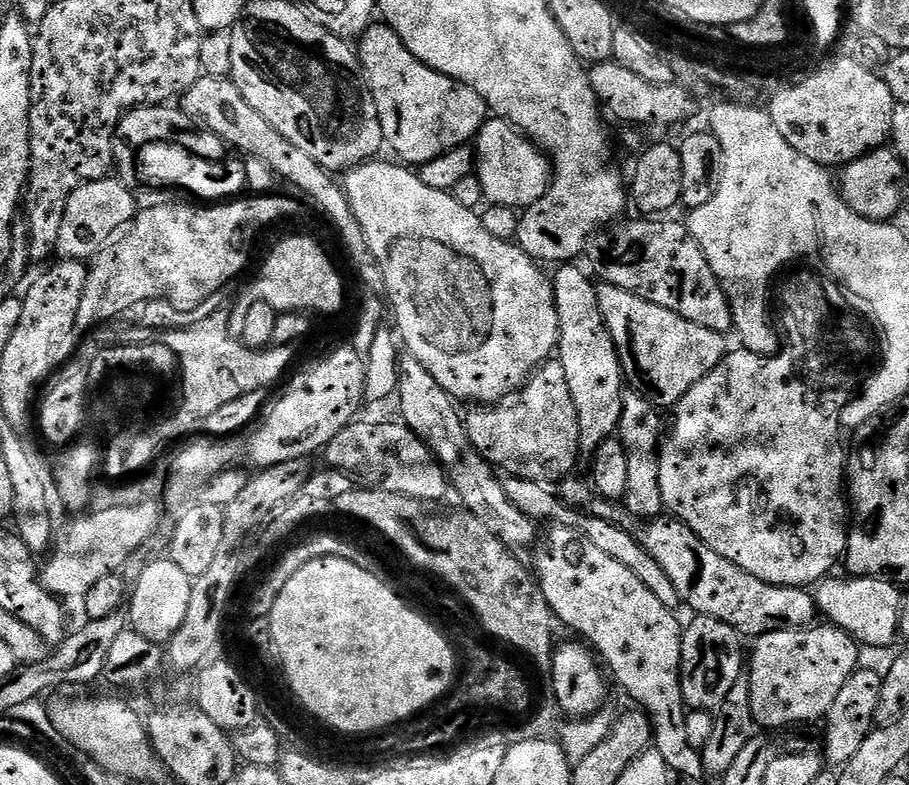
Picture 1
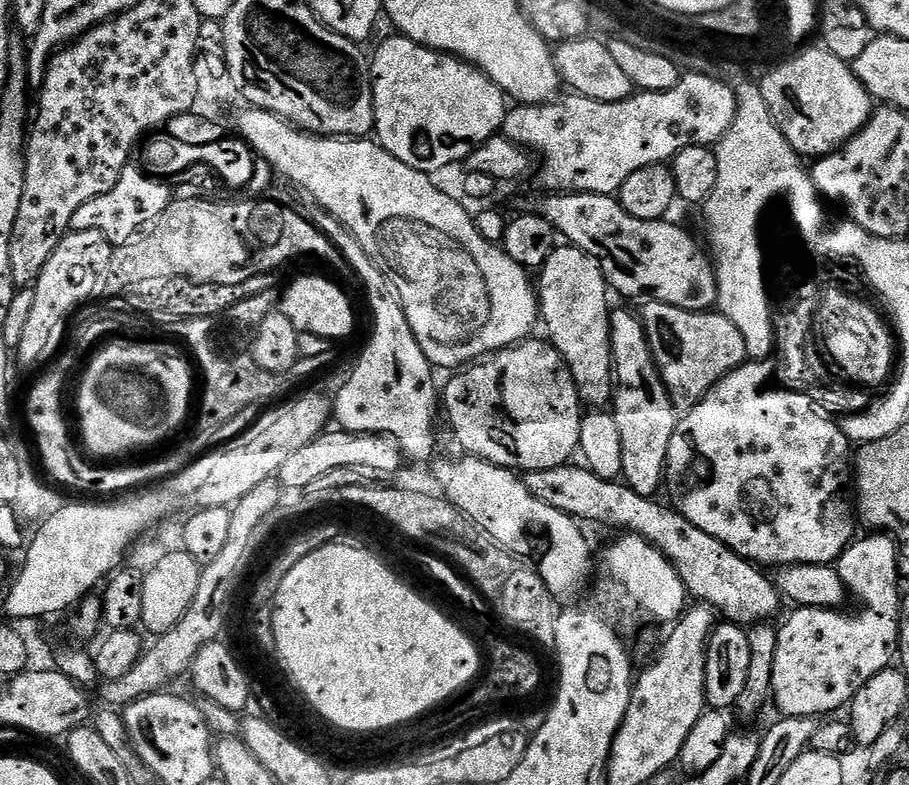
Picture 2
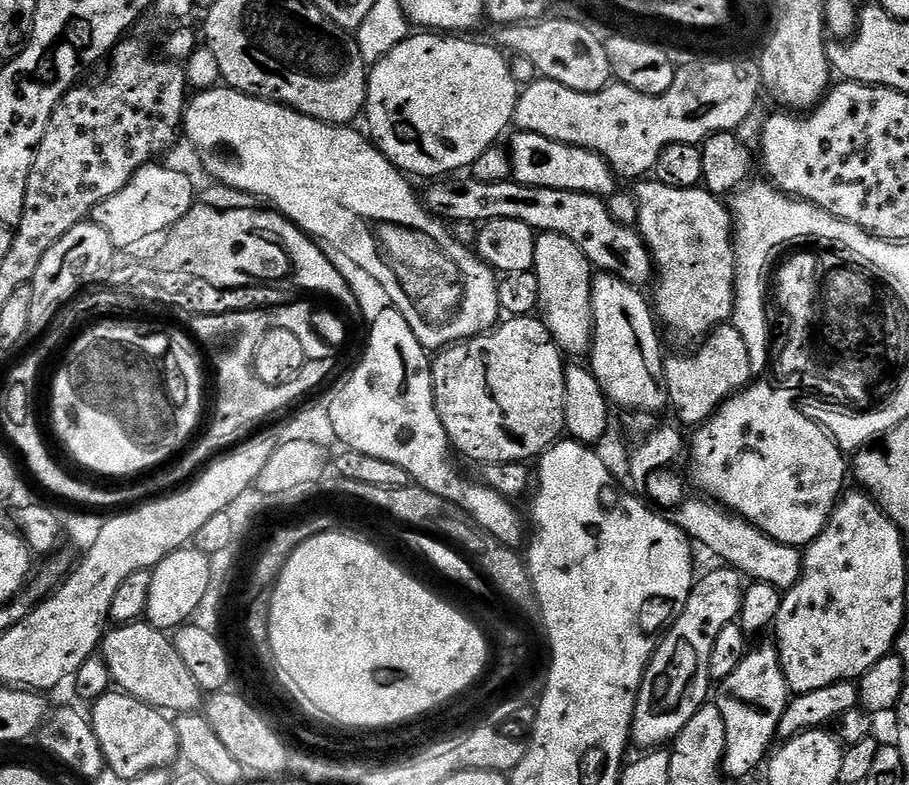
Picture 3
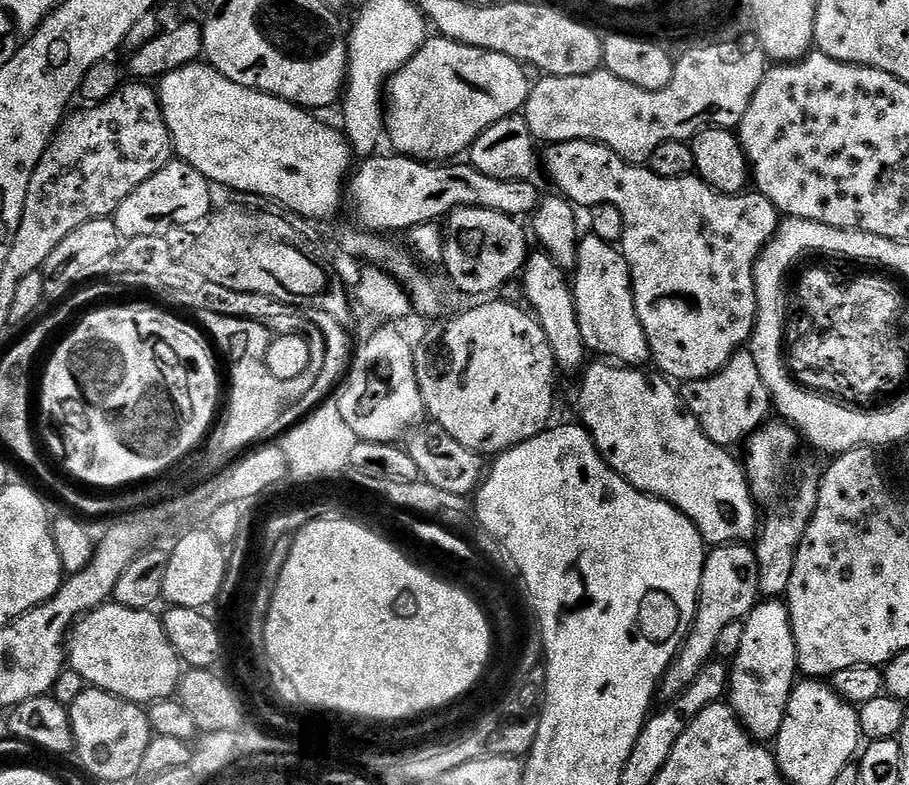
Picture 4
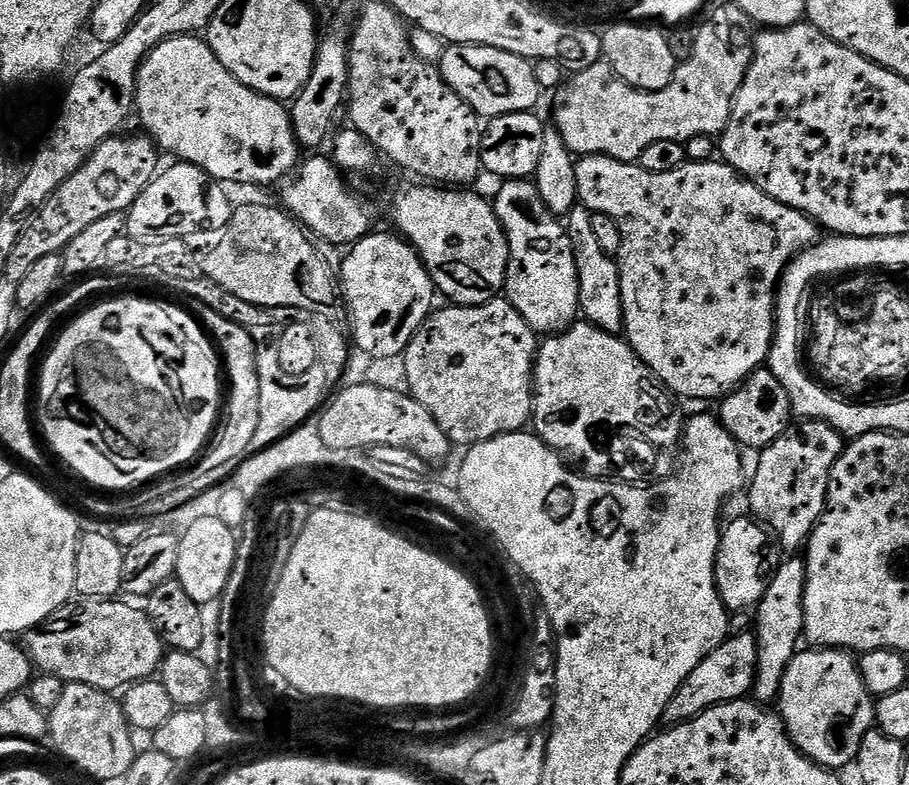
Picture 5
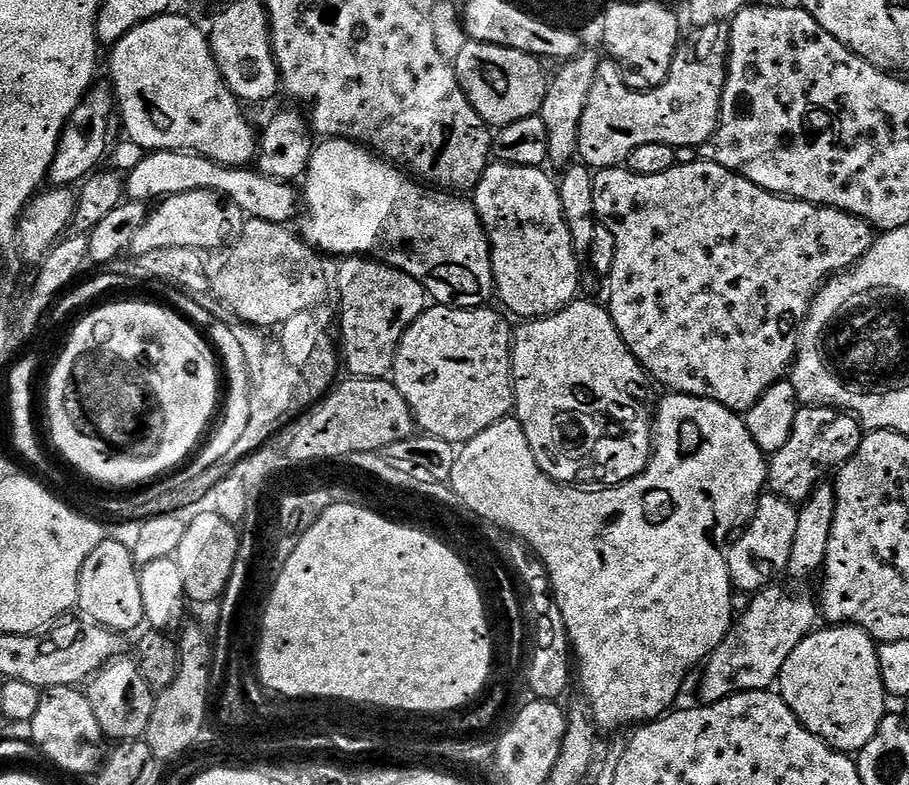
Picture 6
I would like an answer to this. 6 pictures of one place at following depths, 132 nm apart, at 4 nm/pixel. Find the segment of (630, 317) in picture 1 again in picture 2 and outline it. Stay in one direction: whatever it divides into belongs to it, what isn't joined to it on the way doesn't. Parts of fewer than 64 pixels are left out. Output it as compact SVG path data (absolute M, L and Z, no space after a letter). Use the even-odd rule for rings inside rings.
M648 300L638 311L648 339L648 353L656 375L673 401L695 402L727 372L740 367L742 345L738 328L718 310L687 312L678 306Z

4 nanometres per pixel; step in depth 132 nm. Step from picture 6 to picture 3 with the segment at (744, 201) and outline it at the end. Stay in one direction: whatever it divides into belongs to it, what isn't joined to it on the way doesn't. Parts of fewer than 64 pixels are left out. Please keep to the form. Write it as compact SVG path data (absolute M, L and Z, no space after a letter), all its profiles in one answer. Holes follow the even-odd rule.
M516 130L511 133L511 136L512 141L507 141L506 147L508 157L512 159L512 179L517 184L550 190L570 190L601 198L607 198L617 191L616 173L597 152L563 144L550 138L542 138L542 134L533 132ZM655 178L645 179L637 188L634 188L634 195L637 204L637 220L635 227L638 229L640 236L644 239L648 246L648 251L652 253L652 262L654 265L654 285L656 289L650 292L650 300L654 305L655 315L658 317L659 323L664 324L672 332L677 332L680 336L685 336L688 340L699 341L701 338L707 337L708 333L714 328L719 328L722 324L731 321L732 311L734 310L734 302L736 301L736 245L734 243L734 221L729 208L719 195L713 195L704 186L695 188L675 188L674 186L666 186L661 184Z

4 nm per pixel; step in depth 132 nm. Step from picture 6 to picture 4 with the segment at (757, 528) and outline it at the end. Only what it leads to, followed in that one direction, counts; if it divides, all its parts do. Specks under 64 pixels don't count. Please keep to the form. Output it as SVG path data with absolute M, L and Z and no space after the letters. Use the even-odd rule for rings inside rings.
M783 599L757 603L744 620L742 646L730 661L730 707L751 739L775 741L797 680L796 639L787 603Z

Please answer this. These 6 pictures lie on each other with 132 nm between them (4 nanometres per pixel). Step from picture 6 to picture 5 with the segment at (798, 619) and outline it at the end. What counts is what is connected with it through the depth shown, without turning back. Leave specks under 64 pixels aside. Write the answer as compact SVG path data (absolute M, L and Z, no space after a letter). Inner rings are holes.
M751 631L737 632L726 642L713 650L700 665L682 682L682 686L670 698L670 706L666 706L663 723L675 726L685 720L693 720L707 708L716 704L725 704L731 700L743 700L751 693L756 682L756 637Z

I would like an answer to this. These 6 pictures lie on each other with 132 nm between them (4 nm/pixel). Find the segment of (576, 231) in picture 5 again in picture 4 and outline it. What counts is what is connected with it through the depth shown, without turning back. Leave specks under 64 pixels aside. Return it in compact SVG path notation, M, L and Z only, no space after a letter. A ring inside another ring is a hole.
M588 234L581 239L576 255L572 293L576 299L578 330L586 342L589 353L607 358L620 366L644 366L650 353L646 330L636 313L632 293L632 275L623 251L615 244Z

